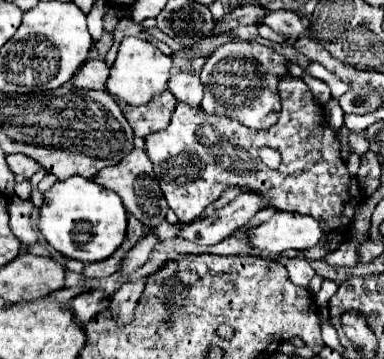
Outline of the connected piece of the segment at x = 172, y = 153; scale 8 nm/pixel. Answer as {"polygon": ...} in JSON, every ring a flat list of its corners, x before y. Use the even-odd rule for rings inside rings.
{"polygon":[[286,76,280,84,280,98,282,98,282,112,280,120,266,128,266,130,250,130,236,120,230,120,226,116,212,116,206,114,202,108,192,108,188,104,178,102,176,110,172,112,170,126,166,130,154,132,146,136,146,154,154,164,154,174,158,176,160,188,170,204,170,208,176,212,180,222,192,222,202,214,202,210,212,204,220,194,224,192,226,186,244,186,252,192,262,192,270,196,272,206,296,214,310,214,314,218,322,220,326,236,332,230,344,230,350,226,356,206,364,200,358,180,348,174,346,164,340,156,340,146,338,146,338,136,328,128,328,122,322,114,322,110,314,104,310,88,304,84,302,78,292,78],[270,146,280,152,282,164,276,170,270,170,262,160,258,158,258,148]]}

